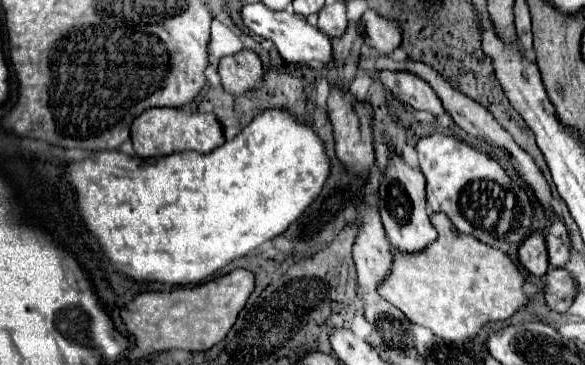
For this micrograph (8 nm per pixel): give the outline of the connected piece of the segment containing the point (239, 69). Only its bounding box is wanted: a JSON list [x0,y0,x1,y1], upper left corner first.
[219,50,263,96]

